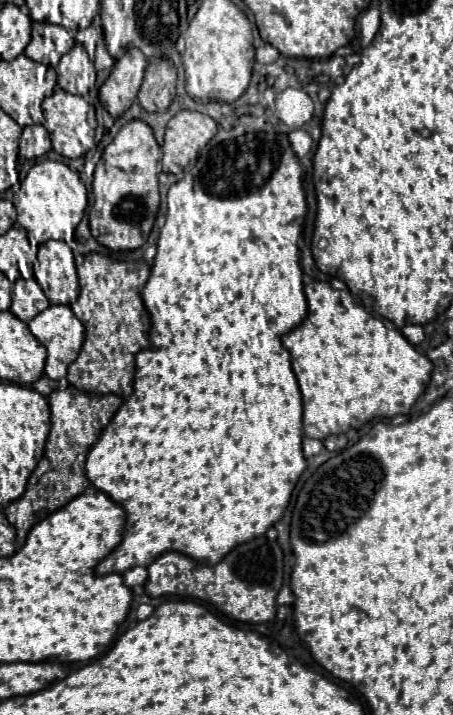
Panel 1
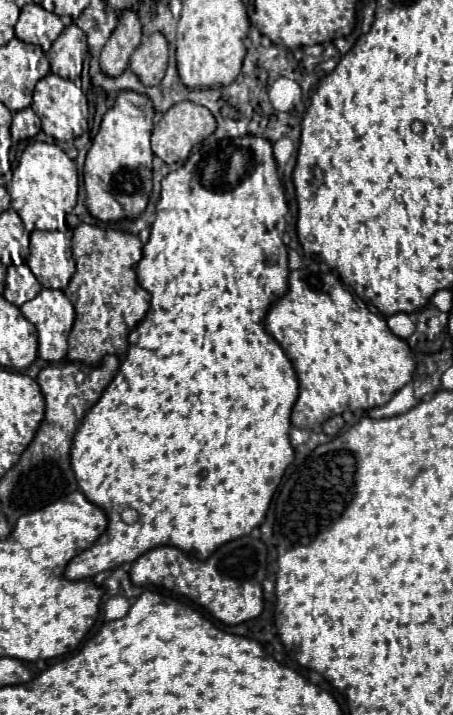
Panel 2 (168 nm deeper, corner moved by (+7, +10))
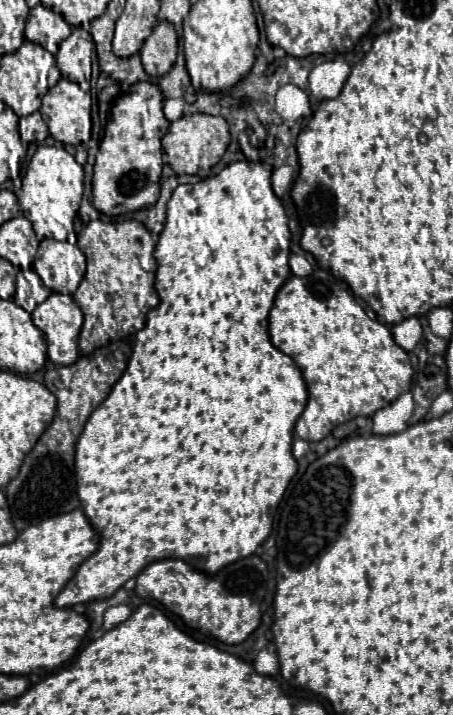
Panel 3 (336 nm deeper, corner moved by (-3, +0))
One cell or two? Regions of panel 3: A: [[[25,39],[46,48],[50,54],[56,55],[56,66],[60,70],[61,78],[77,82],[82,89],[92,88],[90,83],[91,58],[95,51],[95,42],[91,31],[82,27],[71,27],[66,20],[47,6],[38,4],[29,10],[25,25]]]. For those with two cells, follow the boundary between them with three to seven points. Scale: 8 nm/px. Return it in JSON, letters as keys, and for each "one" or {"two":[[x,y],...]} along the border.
{"A":{"two":[[71,27],[70,33],[58,45],[56,54]]}}

